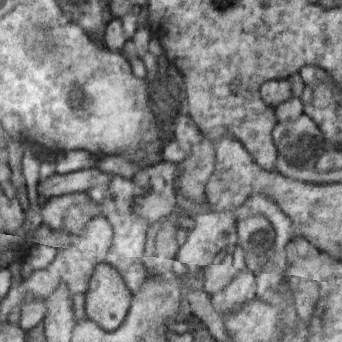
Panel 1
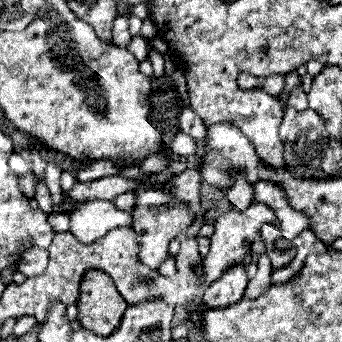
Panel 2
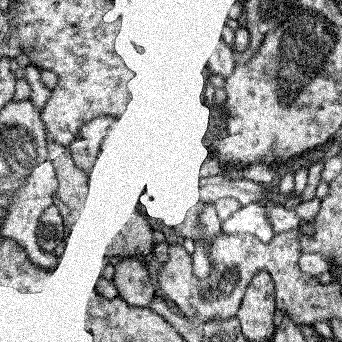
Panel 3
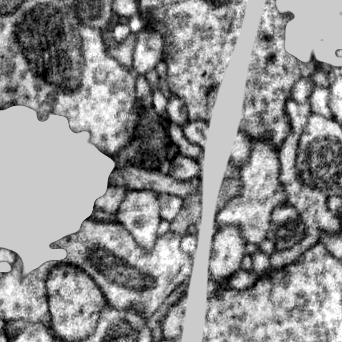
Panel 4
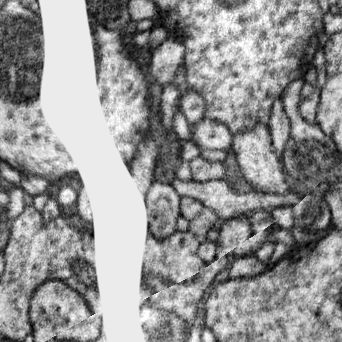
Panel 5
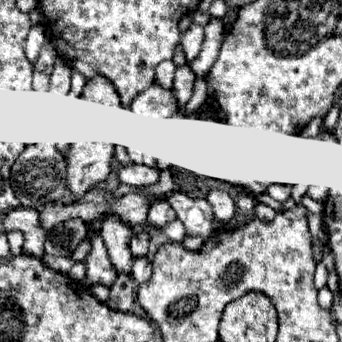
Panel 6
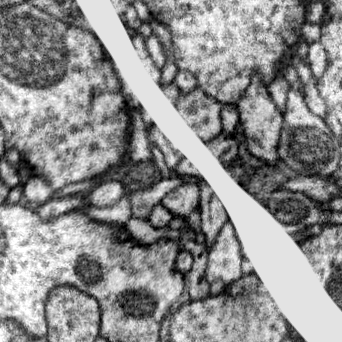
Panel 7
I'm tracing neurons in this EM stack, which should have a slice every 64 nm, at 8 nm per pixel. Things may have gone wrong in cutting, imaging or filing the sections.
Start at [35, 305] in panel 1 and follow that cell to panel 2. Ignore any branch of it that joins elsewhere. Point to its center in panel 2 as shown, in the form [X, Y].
[25, 326]

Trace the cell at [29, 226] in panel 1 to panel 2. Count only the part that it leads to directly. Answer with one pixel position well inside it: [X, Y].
[61, 223]

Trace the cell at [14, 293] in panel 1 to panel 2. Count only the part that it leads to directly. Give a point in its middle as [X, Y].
[117, 254]

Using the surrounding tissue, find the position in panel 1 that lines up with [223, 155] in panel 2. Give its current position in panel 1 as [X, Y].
[217, 160]

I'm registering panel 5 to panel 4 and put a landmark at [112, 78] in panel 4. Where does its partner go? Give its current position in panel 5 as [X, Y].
[128, 83]

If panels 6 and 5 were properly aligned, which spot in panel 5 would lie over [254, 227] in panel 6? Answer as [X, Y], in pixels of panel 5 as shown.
[61, 223]

